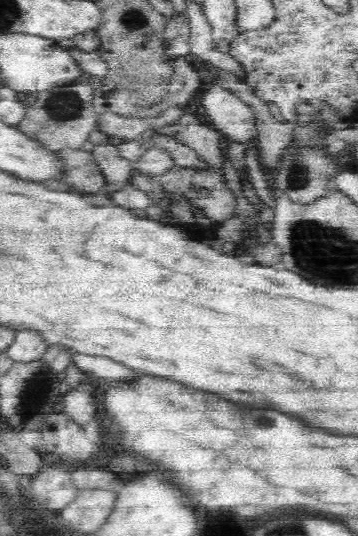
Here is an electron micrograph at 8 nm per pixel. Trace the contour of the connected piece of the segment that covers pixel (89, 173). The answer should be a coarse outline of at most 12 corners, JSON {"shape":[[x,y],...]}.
{"shape":[[67,146],[59,150],[71,191],[109,189],[93,152]]}

